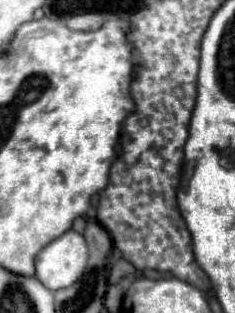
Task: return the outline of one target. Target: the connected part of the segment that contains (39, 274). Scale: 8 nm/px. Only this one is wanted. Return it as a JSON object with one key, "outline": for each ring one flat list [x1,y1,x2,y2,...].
{"outline":[[66,231,48,243,34,259,36,279,50,291,70,287,82,277,88,261,88,247,80,233]]}

